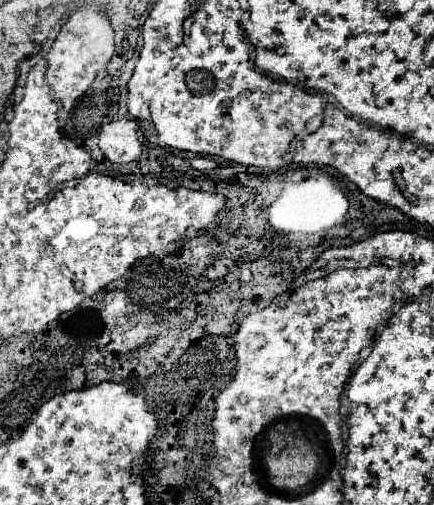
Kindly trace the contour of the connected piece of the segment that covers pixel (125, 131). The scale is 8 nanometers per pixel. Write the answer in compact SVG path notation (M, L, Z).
M116 119L102 127L98 145L112 163L130 163L140 157L142 143L138 141L138 123L132 119Z

